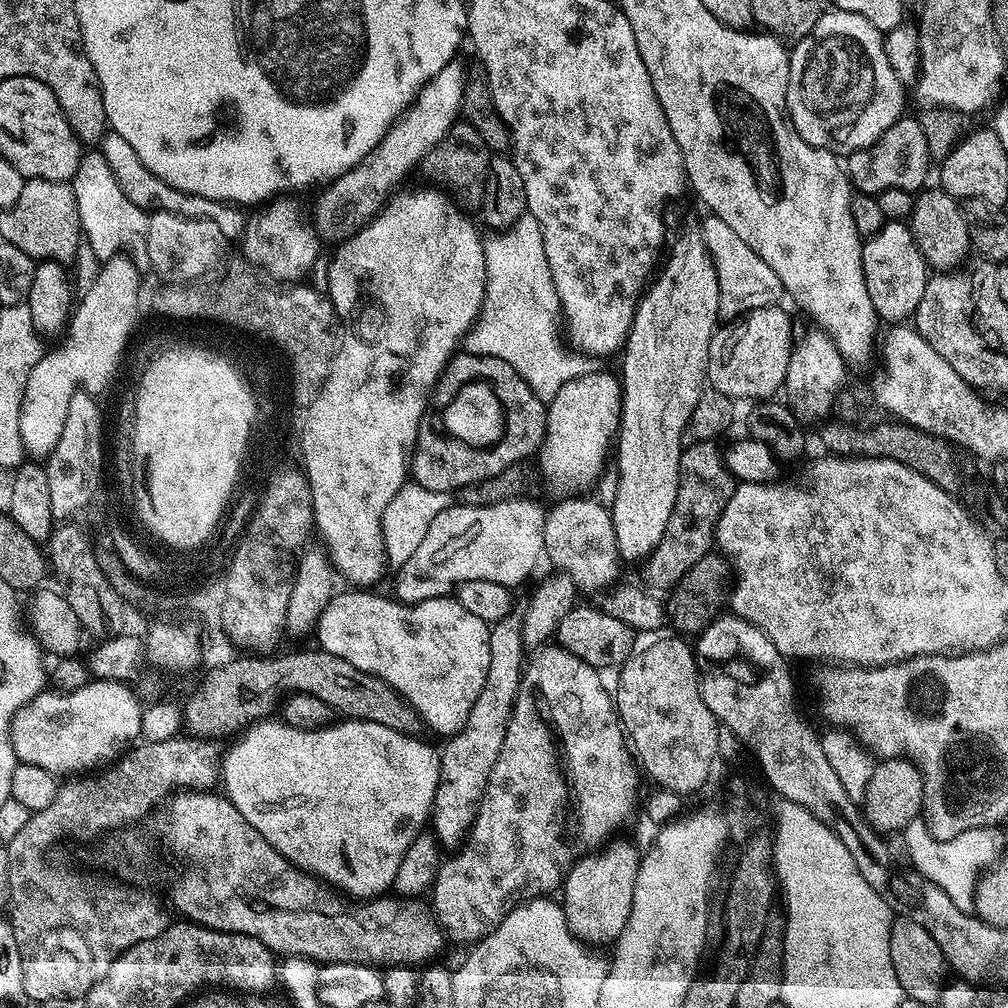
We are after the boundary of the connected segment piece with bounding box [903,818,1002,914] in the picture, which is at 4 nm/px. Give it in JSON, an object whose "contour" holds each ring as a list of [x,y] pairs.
{"contour":[[[917,818],[911,820],[903,834],[908,843],[908,859],[911,867],[916,867],[913,869],[925,880],[934,882],[934,886],[942,886],[942,890],[946,890],[950,902],[954,902],[958,910],[972,914],[976,910],[977,887],[986,870],[991,869],[1002,854],[1000,831],[999,827],[979,828],[966,830],[966,834],[958,834],[958,838],[939,840],[934,838],[927,823]]]}

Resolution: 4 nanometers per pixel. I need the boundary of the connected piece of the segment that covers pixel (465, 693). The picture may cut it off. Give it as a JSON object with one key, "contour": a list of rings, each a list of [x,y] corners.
{"contour":[[[348,590],[352,592],[341,591],[333,596],[332,601],[326,606],[326,610],[321,614],[319,620],[314,625],[314,633],[316,632],[316,640],[321,649],[330,654],[334,654],[338,658],[342,658],[346,662],[350,662],[350,666],[358,666],[358,670],[362,670],[366,674],[374,674],[378,678],[382,678],[382,682],[386,682],[395,692],[404,697],[420,715],[421,721],[425,725],[428,724],[436,732],[444,732],[443,734],[455,734],[460,731],[460,727],[466,722],[466,718],[470,714],[470,710],[474,706],[474,702],[478,698],[478,694],[482,694],[484,683],[488,677],[490,670],[490,638],[488,637],[490,628],[482,618],[475,617],[470,610],[466,610],[451,595],[432,596],[429,600],[423,600],[418,603],[409,603],[408,605],[397,604],[387,600],[384,596],[375,596],[372,590]]]}

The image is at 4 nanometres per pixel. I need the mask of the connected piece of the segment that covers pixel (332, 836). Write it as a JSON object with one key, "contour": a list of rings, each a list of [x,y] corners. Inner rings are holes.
{"contour":[[[265,718],[245,729],[243,729],[242,734],[235,737],[236,745],[229,750],[228,753],[223,754],[222,756],[222,770],[224,766],[224,788],[223,791],[226,793],[229,800],[231,800],[232,805],[236,807],[242,814],[242,818],[246,818],[246,822],[250,822],[250,826],[254,826],[254,830],[258,830],[258,834],[262,834],[262,838],[266,838],[266,842],[270,842],[270,846],[274,846],[274,850],[278,850],[283,854],[284,857],[290,863],[296,865],[297,868],[301,868],[304,872],[311,872],[313,876],[329,883],[336,890],[339,890],[341,893],[347,894],[349,892],[352,895],[352,898],[376,898],[381,894],[387,893],[389,889],[392,888],[392,883],[394,878],[398,874],[398,866],[402,862],[402,858],[408,852],[408,848],[414,842],[415,838],[422,829],[429,823],[430,813],[432,811],[432,800],[436,796],[436,787],[440,781],[440,758],[437,752],[437,749],[434,747],[430,748],[426,744],[422,744],[418,738],[413,738],[410,736],[403,736],[398,734],[394,730],[390,730],[386,726],[378,726],[374,722],[369,720],[350,720],[345,719],[344,724],[336,724],[337,722],[329,723],[327,726],[322,728],[313,728],[312,731],[307,732],[306,730],[298,730],[297,728],[291,728],[288,724],[283,722],[277,722],[275,719]]]}

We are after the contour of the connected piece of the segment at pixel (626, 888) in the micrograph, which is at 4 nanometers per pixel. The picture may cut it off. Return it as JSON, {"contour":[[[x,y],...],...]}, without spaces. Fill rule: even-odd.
{"contour":[[[615,840],[581,855],[568,869],[562,885],[562,907],[568,928],[576,935],[577,940],[588,946],[611,945],[622,934],[626,918],[630,918],[634,902],[634,882],[638,878],[642,856],[639,851],[628,852],[632,848],[630,841]]]}

